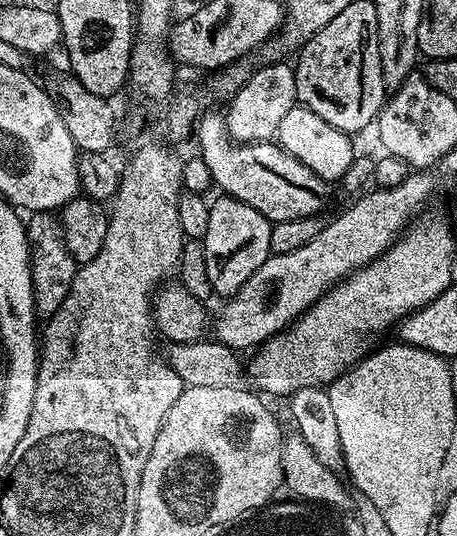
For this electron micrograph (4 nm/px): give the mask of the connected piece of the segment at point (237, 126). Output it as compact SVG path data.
M267 62L261 69L250 71L245 85L234 94L224 109L225 129L237 144L256 144L274 139L287 110L298 103L295 68L289 62Z

